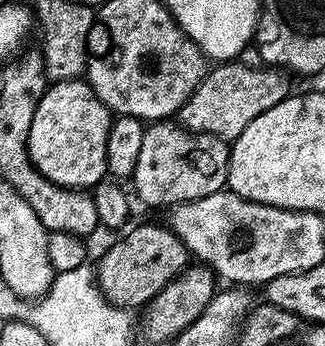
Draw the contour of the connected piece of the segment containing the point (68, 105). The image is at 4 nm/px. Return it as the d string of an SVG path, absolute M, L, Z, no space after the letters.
M83 78L52 83L42 101L38 101L38 109L34 109L34 121L30 121L30 161L42 177L63 187L91 189L105 182L108 175L106 137L110 137L113 118L113 112Z

